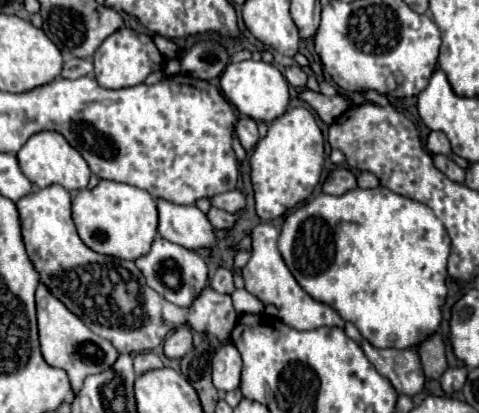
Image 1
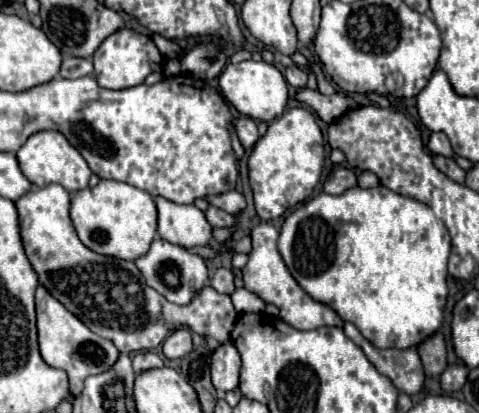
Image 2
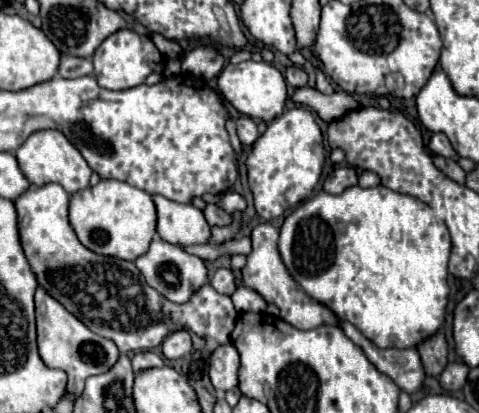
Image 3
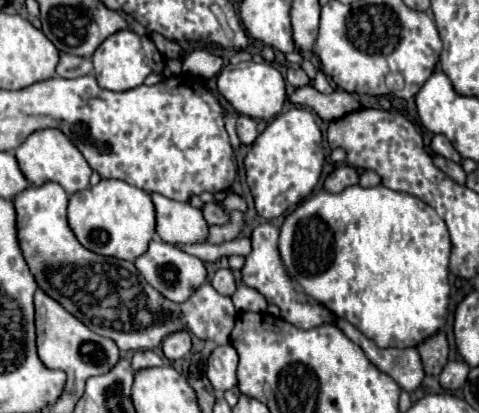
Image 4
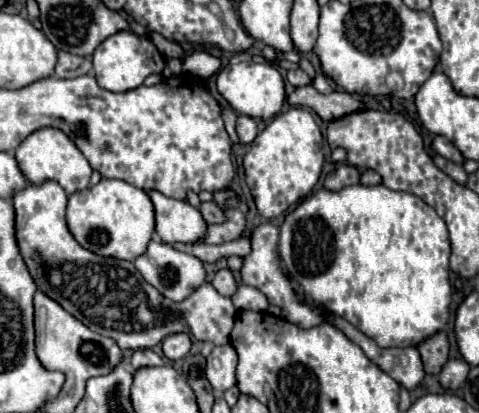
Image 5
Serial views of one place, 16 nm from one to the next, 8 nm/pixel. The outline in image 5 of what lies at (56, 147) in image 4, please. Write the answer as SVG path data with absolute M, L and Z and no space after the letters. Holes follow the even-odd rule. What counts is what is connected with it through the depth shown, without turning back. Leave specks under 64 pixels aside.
M40 128L32 132L18 148L16 148L16 162L24 174L24 178L32 184L42 184L44 180L58 182L66 194L72 194L76 190L84 190L90 184L92 168L86 160L86 156L72 144L72 140L60 132L58 128Z

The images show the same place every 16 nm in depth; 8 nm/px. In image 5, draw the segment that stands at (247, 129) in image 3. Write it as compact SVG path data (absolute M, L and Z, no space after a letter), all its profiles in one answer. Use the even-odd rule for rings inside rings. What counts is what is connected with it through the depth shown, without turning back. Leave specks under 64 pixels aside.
M238 114L238 120L236 120L236 134L238 134L238 140L242 144L250 144L256 134L258 134L258 126L256 126L256 120L250 118L250 116L244 116L244 114Z

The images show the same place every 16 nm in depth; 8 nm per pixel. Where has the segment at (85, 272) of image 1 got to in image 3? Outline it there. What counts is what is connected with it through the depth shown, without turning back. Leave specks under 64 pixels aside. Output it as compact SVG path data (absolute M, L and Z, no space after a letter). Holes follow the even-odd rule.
M60 184L30 186L16 200L18 236L24 256L42 286L70 314L84 322L92 332L114 340L120 352L154 350L162 340L176 332L188 330L200 338L214 338L218 344L230 342L238 312L231 297L218 294L210 284L192 294L188 304L172 304L160 292L146 284L134 262L100 256L80 244L68 222L70 196Z

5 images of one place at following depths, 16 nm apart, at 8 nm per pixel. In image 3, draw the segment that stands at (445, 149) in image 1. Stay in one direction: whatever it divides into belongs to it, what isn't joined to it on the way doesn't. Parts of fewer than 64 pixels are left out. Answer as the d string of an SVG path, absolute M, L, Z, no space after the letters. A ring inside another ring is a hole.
M434 134L434 136L432 136L432 140L430 140L430 150L432 150L434 154L440 154L440 156L450 158L450 160L458 160L458 158L460 158L460 156L454 152L450 140L448 140L444 134Z

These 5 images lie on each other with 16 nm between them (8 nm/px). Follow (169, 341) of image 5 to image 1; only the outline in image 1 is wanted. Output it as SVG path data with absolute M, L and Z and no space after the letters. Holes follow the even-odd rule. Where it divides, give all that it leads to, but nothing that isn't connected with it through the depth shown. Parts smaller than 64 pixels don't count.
M182 326L174 330L164 340L164 354L166 358L182 358L192 350L192 332L188 326Z

